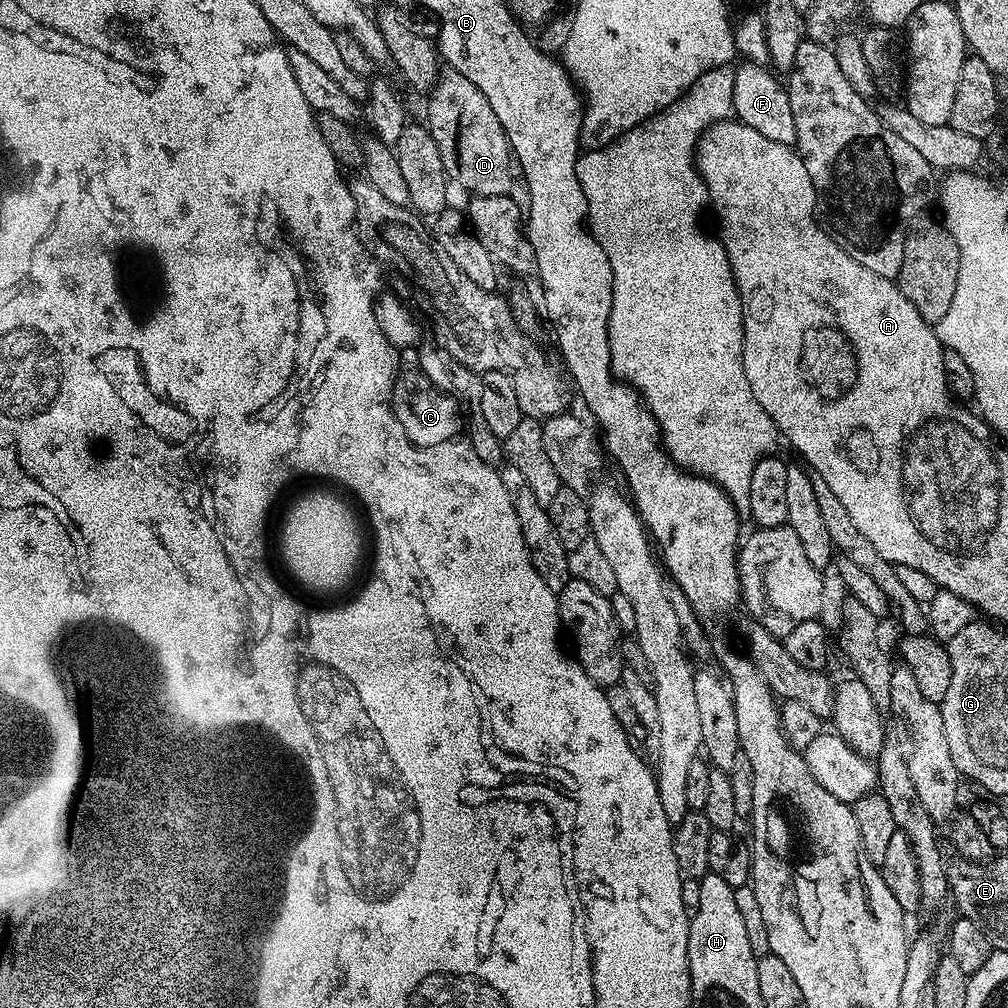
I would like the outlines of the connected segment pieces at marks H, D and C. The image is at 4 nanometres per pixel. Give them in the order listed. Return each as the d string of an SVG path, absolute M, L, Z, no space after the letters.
M709 874L700 880L698 913L689 919L687 958L691 988L696 984L758 984L757 956L750 948L746 924L735 904L734 888L722 878Z
M445 67L436 79L436 85L427 93L428 116L436 120L441 116L456 131L456 176L462 187L472 196L507 196L513 190L514 157L508 139L498 122L498 114L490 110L486 94L458 70Z
M401 365L392 384L392 412L406 433L406 438L421 450L455 439L463 429L464 415L451 393L446 393L426 380L419 367Z

